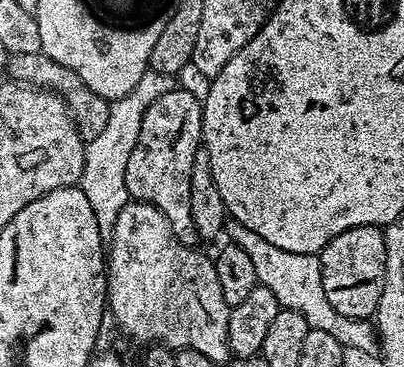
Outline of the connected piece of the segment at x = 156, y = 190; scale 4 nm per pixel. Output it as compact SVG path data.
M174 89L153 101L141 117L141 129L125 170L125 189L130 198L153 205L169 221L177 241L198 248L201 240L189 209L189 181L193 161L203 141L203 105L193 94Z

